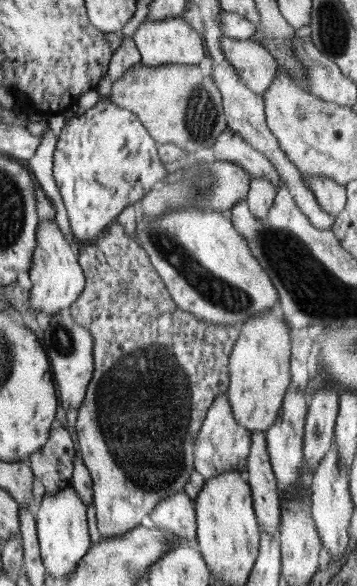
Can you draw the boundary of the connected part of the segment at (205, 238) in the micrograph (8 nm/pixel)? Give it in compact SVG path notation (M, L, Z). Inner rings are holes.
M184 208L184 210L166 212L156 218L140 215L137 218L135 232L135 239L146 251L152 266L162 277L172 300L180 309L194 314L204 322L220 324L220 326L241 325L248 318L262 314L279 303L278 292L270 281L268 273L258 263L258 259L248 247L248 241L234 227L228 214L218 210Z

